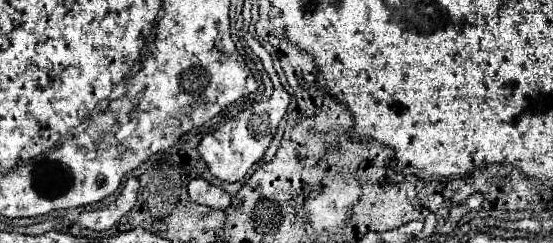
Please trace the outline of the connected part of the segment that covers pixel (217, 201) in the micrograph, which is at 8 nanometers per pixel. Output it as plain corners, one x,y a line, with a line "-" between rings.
193,178
189,182
189,196
197,204
219,208
219,210
225,210
231,204
231,196
223,188
213,186
203,178

